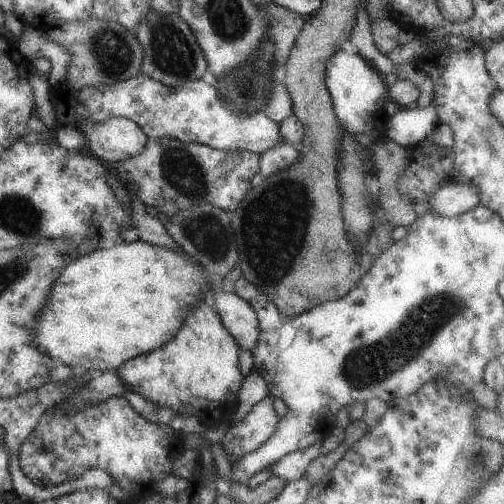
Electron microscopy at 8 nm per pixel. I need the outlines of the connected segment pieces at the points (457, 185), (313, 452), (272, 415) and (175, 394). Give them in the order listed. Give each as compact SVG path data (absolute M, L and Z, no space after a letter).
M454 182L435 190L429 199L434 215L457 217L480 205L480 187L474 183Z
M320 441L310 445L308 448L298 449L284 455L272 463L273 475L278 475L279 478L286 482L301 479L306 472L308 464L318 456L321 456L322 446L323 442Z
M267 394L250 409L241 423L230 425L230 432L220 443L226 453L242 457L260 448L274 434L281 419L274 409L274 399Z
M203 298L174 338L151 353L126 361L116 372L127 390L157 405L171 408L175 414L196 416L207 428L217 427L231 422L238 402L238 391L245 379L238 363L239 350L211 300Z

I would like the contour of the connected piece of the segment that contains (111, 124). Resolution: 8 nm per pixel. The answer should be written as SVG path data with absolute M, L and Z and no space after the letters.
M124 117L107 118L101 123L86 121L80 126L91 155L104 162L116 162L136 156L149 139L133 121Z

